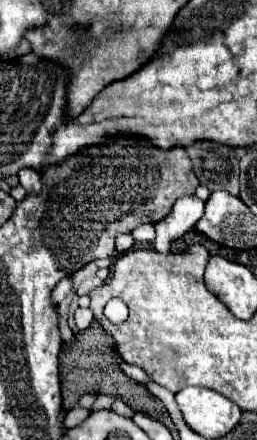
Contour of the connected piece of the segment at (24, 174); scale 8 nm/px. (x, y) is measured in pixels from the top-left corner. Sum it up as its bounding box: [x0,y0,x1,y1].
[18,169,42,195]

